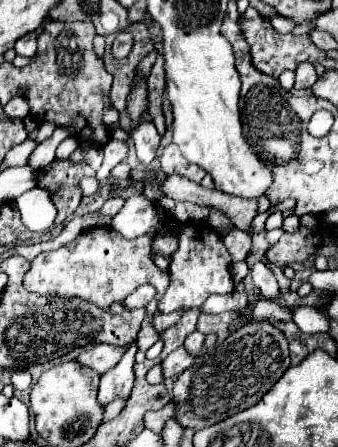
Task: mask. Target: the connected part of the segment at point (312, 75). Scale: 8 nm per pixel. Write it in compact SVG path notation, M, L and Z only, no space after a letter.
M300 63L300 67L296 69L296 83L294 83L294 89L300 91L300 89L310 89L318 79L318 73L316 69L312 67L312 63Z

